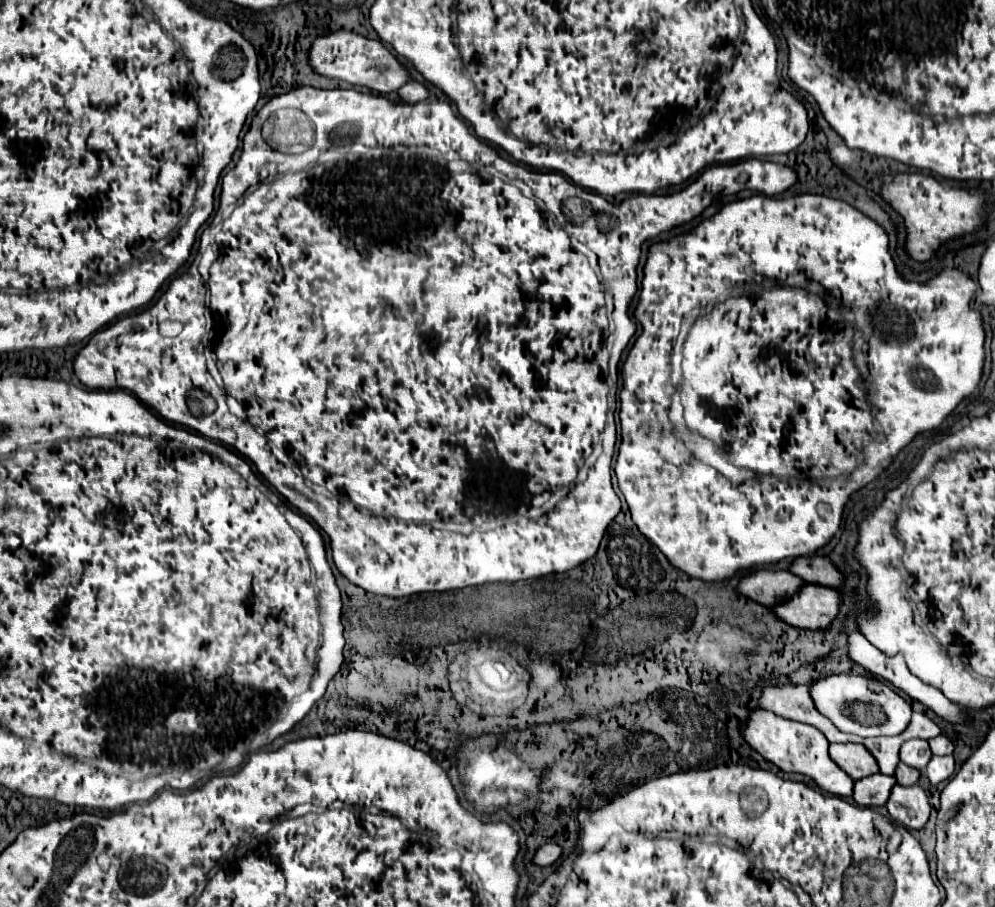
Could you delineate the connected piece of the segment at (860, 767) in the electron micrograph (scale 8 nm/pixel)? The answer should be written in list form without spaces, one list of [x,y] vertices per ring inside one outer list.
[[[830,744],[830,758],[852,780],[860,780],[864,776],[870,776],[870,774],[876,774],[878,772],[876,760],[860,744]]]

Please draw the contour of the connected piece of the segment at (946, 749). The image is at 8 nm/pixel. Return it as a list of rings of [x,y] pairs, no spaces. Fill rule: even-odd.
[[[936,736],[936,738],[930,738],[930,740],[928,740],[928,744],[930,744],[932,754],[938,754],[938,756],[952,754],[952,750],[954,750],[952,742],[950,742],[946,736]]]

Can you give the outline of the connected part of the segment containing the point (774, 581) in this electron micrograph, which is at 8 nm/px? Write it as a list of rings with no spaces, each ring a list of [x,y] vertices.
[[[760,568],[742,576],[736,586],[736,592],[746,598],[752,598],[762,606],[774,606],[780,600],[786,600],[796,594],[802,584],[804,582],[790,572]]]

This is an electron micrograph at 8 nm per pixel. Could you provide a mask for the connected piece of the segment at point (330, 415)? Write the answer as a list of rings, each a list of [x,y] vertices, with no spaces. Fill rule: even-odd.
[[[301,86],[301,87],[298,87],[298,88],[296,88],[296,90],[290,90],[290,92],[286,92],[286,94],[280,94],[280,96],[276,96],[276,98],[272,98],[272,100],[270,100],[270,102],[268,102],[268,104],[264,104],[264,106],[262,106],[262,110],[260,110],[260,112],[258,112],[258,114],[256,114],[256,116],[254,116],[254,120],[252,120],[252,126],[250,126],[250,130],[248,130],[248,132],[246,132],[246,136],[244,136],[244,140],[242,140],[242,152],[240,152],[240,158],[238,158],[238,162],[236,162],[236,166],[234,166],[234,168],[232,168],[232,170],[230,170],[230,172],[228,172],[228,174],[226,174],[226,176],[224,176],[224,178],[222,178],[222,194],[220,194],[220,206],[219,206],[219,212],[222,212],[222,211],[223,211],[223,210],[224,210],[224,209],[225,209],[225,208],[226,208],[226,207],[228,207],[228,206],[230,206],[230,205],[232,205],[232,204],[235,204],[235,203],[236,203],[236,202],[237,202],[237,201],[238,201],[238,199],[240,199],[240,198],[242,198],[242,194],[244,194],[244,202],[242,202],[242,204],[240,204],[240,206],[238,206],[238,208],[236,208],[236,210],[234,210],[234,212],[232,212],[232,216],[230,216],[230,218],[228,218],[228,220],[224,220],[224,222],[222,222],[222,230],[220,230],[220,232],[218,232],[218,234],[216,234],[216,244],[214,244],[214,252],[216,252],[216,260],[214,260],[214,264],[212,264],[212,268],[210,268],[210,280],[208,280],[208,288],[210,288],[210,310],[212,310],[212,312],[211,312],[211,311],[210,311],[210,310],[207,310],[207,311],[206,311],[206,312],[205,312],[205,314],[204,314],[204,310],[206,310],[206,304],[204,304],[204,294],[206,294],[206,288],[204,288],[204,280],[202,280],[202,276],[200,276],[200,274],[198,274],[198,262],[196,262],[196,260],[194,260],[194,262],[192,262],[192,264],[190,264],[190,266],[188,266],[188,270],[186,270],[186,272],[184,272],[184,274],[182,274],[182,276],[178,276],[178,278],[174,278],[174,280],[172,280],[172,282],[170,282],[170,286],[168,286],[168,290],[166,290],[166,292],[164,292],[164,294],[162,294],[162,296],[160,296],[160,298],[158,298],[158,300],[156,300],[156,304],[154,304],[154,306],[152,306],[152,308],[148,308],[148,310],[144,310],[144,312],[138,312],[138,314],[132,314],[132,316],[124,316],[124,318],[120,318],[120,320],[116,320],[116,322],[114,322],[114,324],[110,324],[110,326],[108,326],[108,328],[102,328],[102,330],[100,330],[100,332],[96,332],[96,334],[92,334],[92,338],[90,338],[90,340],[88,340],[88,344],[86,344],[86,346],[84,346],[84,348],[82,348],[82,350],[80,350],[80,352],[78,352],[78,354],[76,354],[76,358],[74,358],[74,374],[76,374],[76,378],[78,378],[78,380],[80,380],[80,382],[82,382],[82,384],[84,384],[84,386],[88,386],[88,388],[92,388],[92,390],[120,390],[120,388],[122,388],[122,390],[128,390],[128,392],[132,392],[132,394],[134,394],[134,396],[136,396],[136,398],[138,398],[138,400],[140,400],[140,402],[144,402],[144,404],[146,404],[146,406],[150,406],[150,408],[152,408],[152,410],[154,410],[154,412],[158,412],[158,414],[160,414],[160,416],[162,416],[162,418],[164,418],[164,420],[168,420],[168,422],[174,422],[174,424],[182,424],[182,426],[188,426],[188,428],[192,428],[192,430],[196,430],[196,432],[198,432],[198,434],[202,434],[202,436],[206,436],[206,438],[210,438],[210,440],[218,440],[218,442],[222,442],[222,444],[226,444],[226,446],[230,446],[230,448],[236,448],[236,450],[238,450],[238,452],[240,452],[240,454],[242,454],[242,456],[246,456],[246,458],[248,458],[248,460],[252,460],[252,462],[254,462],[254,466],[256,466],[256,470],[258,470],[258,472],[260,472],[260,474],[262,474],[262,476],[264,476],[264,478],[266,478],[266,480],[268,480],[268,482],[270,482],[270,484],[272,484],[272,486],[274,486],[274,488],[276,488],[276,490],[278,490],[278,492],[280,492],[280,496],[284,496],[284,498],[286,498],[286,500],[288,500],[288,502],[290,502],[290,504],[292,504],[292,506],[294,506],[294,508],[298,508],[298,510],[300,510],[300,514],[304,514],[304,516],[308,516],[308,518],[312,518],[312,520],[314,520],[314,522],[316,522],[316,524],[318,524],[318,526],[320,526],[320,530],[324,530],[324,532],[326,532],[326,534],[328,534],[328,538],[330,538],[330,550],[332,550],[332,560],[334,560],[334,564],[336,564],[336,568],[338,568],[338,570],[340,570],[340,574],[342,574],[342,576],[344,576],[344,578],[348,578],[348,580],[350,580],[350,582],[352,582],[352,584],[356,584],[356,586],[360,586],[360,588],[364,588],[364,590],[366,590],[366,592],[372,592],[372,594],[380,594],[380,596],[388,596],[388,598],[402,598],[402,596],[410,596],[410,594],[420,594],[420,592],[448,592],[448,590],[462,590],[462,588],[468,588],[468,586],[480,586],[480,584],[488,584],[488,582],[518,582],[518,580],[528,580],[528,578],[538,578],[538,576],[544,576],[544,574],[560,574],[560,572],[568,572],[568,570],[572,570],[572,568],[576,568],[576,564],[582,564],[582,562],[584,562],[584,560],[590,560],[590,558],[592,558],[592,556],[594,556],[594,554],[596,554],[596,548],[598,548],[598,546],[600,546],[600,540],[602,540],[602,536],[604,536],[604,532],[606,532],[606,528],[608,528],[608,524],[610,524],[610,522],[612,522],[612,520],[614,520],[614,518],[616,518],[616,516],[618,516],[618,512],[620,512],[620,508],[622,508],[622,506],[620,506],[620,498],[618,498],[618,496],[616,496],[616,492],[614,492],[614,488],[612,488],[612,482],[611,482],[611,471],[612,471],[612,461],[613,461],[613,456],[614,456],[614,454],[615,454],[615,443],[616,443],[616,428],[615,428],[615,421],[614,421],[614,413],[615,413],[615,409],[616,409],[616,404],[617,404],[617,381],[618,381],[618,376],[619,376],[619,373],[618,373],[618,372],[619,372],[619,369],[618,369],[618,362],[620,362],[620,359],[621,359],[621,356],[622,356],[622,352],[623,352],[623,351],[624,351],[624,349],[625,349],[625,348],[626,348],[626,346],[627,346],[627,344],[628,344],[628,342],[630,342],[630,338],[632,338],[632,336],[634,336],[634,332],[636,332],[636,324],[634,324],[634,322],[632,322],[632,320],[630,320],[630,316],[628,316],[628,308],[630,308],[630,302],[632,302],[632,298],[634,298],[634,294],[636,294],[636,290],[638,290],[638,286],[636,286],[636,268],[638,268],[638,262],[640,262],[640,252],[642,252],[642,244],[644,244],[644,242],[646,242],[646,240],[652,240],[652,238],[656,238],[656,236],[660,236],[660,234],[662,234],[662,232],[668,232],[668,230],[672,230],[672,228],[678,228],[678,226],[682,226],[682,224],[688,224],[688,222],[692,222],[692,220],[694,220],[694,218],[696,218],[696,216],[700,216],[700,214],[702,214],[702,212],[704,212],[704,210],[706,210],[706,208],[708,208],[708,206],[710,206],[710,204],[712,204],[712,200],[714,200],[714,198],[716,198],[716,196],[728,196],[728,194],[736,194],[736,192],[740,192],[740,190],[752,190],[752,192],[758,192],[758,194],[764,194],[764,196],[776,196],[776,194],[782,194],[782,192],[784,192],[784,190],[788,190],[788,188],[790,188],[790,186],[792,186],[792,184],[794,184],[794,182],[796,182],[796,172],[794,172],[794,170],[792,170],[792,168],[788,168],[788,166],[778,166],[778,164],[772,164],[772,162],[764,162],[764,160],[758,160],[758,158],[748,158],[748,160],[740,160],[740,162],[734,162],[734,164],[714,164],[714,166],[710,166],[710,168],[706,168],[706,170],[704,170],[704,172],[702,172],[702,174],[700,174],[700,176],[698,176],[698,178],[696,178],[696,182],[692,182],[692,184],[688,184],[688,186],[686,186],[686,188],[682,188],[682,190],[678,190],[678,192],[672,192],[672,194],[650,194],[650,196],[648,196],[648,194],[636,194],[636,196],[632,196],[632,198],[626,198],[626,200],[622,200],[622,202],[620,202],[620,204],[618,204],[618,206],[616,206],[616,204],[612,204],[612,202],[608,202],[608,200],[606,200],[606,198],[602,198],[602,196],[600,196],[600,194],[596,194],[596,192],[590,192],[590,190],[584,190],[584,188],[580,188],[580,186],[576,186],[576,184],[572,184],[572,182],[570,182],[570,180],[566,180],[566,178],[564,178],[564,176],[562,176],[562,174],[558,174],[558,172],[536,172],[536,170],[528,170],[528,168],[526,168],[526,166],[520,166],[520,164],[514,164],[514,162],[510,162],[510,160],[504,160],[504,158],[500,158],[500,154],[498,154],[498,151],[497,151],[497,150],[496,150],[496,149],[494,149],[494,148],[493,148],[493,147],[492,147],[492,148],[491,148],[491,147],[490,147],[490,146],[488,146],[488,144],[484,144],[484,142],[482,142],[482,140],[478,140],[478,138],[476,138],[476,136],[472,136],[472,134],[470,134],[470,130],[468,130],[468,126],[466,126],[466,124],[464,124],[464,120],[460,120],[460,118],[458,118],[458,116],[456,116],[456,114],[454,114],[454,112],[452,112],[452,108],[450,108],[450,104],[448,104],[448,102],[442,102],[442,100],[432,100],[432,102],[418,102],[418,104],[406,104],[406,102],[392,102],[392,100],[388,100],[388,98],[382,98],[382,96],[372,96],[372,94],[364,94],[364,92],[356,92],[356,90],[355,90],[355,89],[340,89],[340,88],[338,88],[338,89],[320,89],[320,88],[314,88],[314,87],[312,87],[312,86]],[[280,108],[298,108],[298,110],[302,110],[302,112],[304,112],[304,114],[306,114],[306,116],[308,116],[308,118],[310,118],[310,120],[312,120],[312,124],[314,124],[314,144],[312,144],[312,146],[310,146],[310,148],[308,148],[308,150],[306,150],[306,152],[302,152],[302,154],[282,154],[282,152],[278,152],[278,150],[274,150],[274,148],[272,148],[272,146],[268,146],[268,144],[266,144],[266,140],[264,140],[264,138],[262,138],[262,124],[264,124],[264,122],[266,122],[266,120],[268,120],[268,116],[270,116],[270,114],[272,114],[272,112],[276,112],[276,110],[280,110]],[[348,142],[350,142],[350,152],[352,152],[352,144],[362,144],[362,146],[368,146],[368,152],[366,152],[366,154],[364,154],[364,156],[350,156],[350,160],[348,160],[348,156],[346,156],[346,154],[348,154],[348,152],[346,152],[346,150],[348,150]],[[404,176],[414,176],[414,178],[438,178],[438,180],[440,180],[440,178],[444,178],[444,186],[442,186],[442,190],[444,190],[444,188],[446,188],[446,190],[444,190],[444,192],[432,192],[432,186],[424,186],[424,180],[398,180],[398,178],[404,178]],[[536,200],[542,200],[542,202],[544,202],[544,204],[546,204],[546,209],[547,209],[547,211],[548,211],[548,212],[544,212],[544,210],[540,210],[540,206],[538,206],[538,204],[536,204]],[[164,320],[178,320],[178,322],[182,322],[182,326],[184,326],[184,328],[182,328],[182,332],[180,332],[180,334],[178,334],[178,336],[176,336],[176,338],[164,338],[164,336],[160,336],[160,334],[158,334],[158,324],[160,324],[160,322],[164,322]],[[206,330],[207,330],[207,331],[208,331],[208,332],[210,332],[210,331],[212,331],[212,336],[210,336],[210,346],[208,346],[208,348],[210,348],[210,352],[212,352],[212,358],[214,358],[214,360],[216,360],[216,362],[215,362],[215,361],[214,361],[214,360],[207,360],[207,361],[206,361],[206,360],[204,360],[204,352],[202,352],[202,336],[205,336],[205,334],[206,334],[206,333],[205,333],[205,332],[206,332]],[[254,428],[264,428],[264,434],[258,434],[258,432],[256,432],[256,430],[254,430]],[[268,440],[272,440],[272,442],[274,442],[274,444],[276,444],[276,446],[282,446],[282,448],[284,448],[284,450],[286,450],[286,456],[288,456],[288,458],[290,458],[290,462],[292,462],[292,468],[288,468],[288,466],[284,466],[284,464],[282,464],[282,462],[278,462],[278,460],[276,460],[276,458],[274,458],[274,454],[272,454],[272,450],[270,450],[270,446],[268,446]],[[594,446],[596,446],[596,448],[598,448],[598,450],[596,450],[596,452],[600,452],[600,448],[602,448],[602,446],[603,446],[603,452],[602,452],[602,454],[601,454],[601,457],[602,457],[602,458],[600,458],[600,459],[598,459],[598,460],[597,460],[597,461],[596,461],[596,463],[595,463],[595,464],[592,464],[592,462],[594,462],[594,454],[592,454],[592,452],[594,452]],[[576,476],[578,476],[578,480],[582,480],[582,478],[586,478],[586,480],[584,480],[584,482],[578,482],[578,484],[572,484],[572,482],[574,482],[574,480],[576,480]],[[310,486],[314,486],[314,488],[324,488],[324,490],[326,490],[326,500],[324,500],[324,498],[320,498],[320,496],[318,496],[318,498],[316,498],[316,492],[312,492],[312,490],[310,490]],[[560,488],[568,488],[568,492],[566,492],[566,496],[564,496],[564,498],[562,498],[562,500],[558,500],[558,502],[556,502],[556,504],[554,504],[554,508],[544,508],[544,506],[546,506],[546,504],[548,504],[548,502],[550,502],[550,498],[552,498],[552,494],[554,494],[554,492],[556,492],[556,490],[560,490]]]

